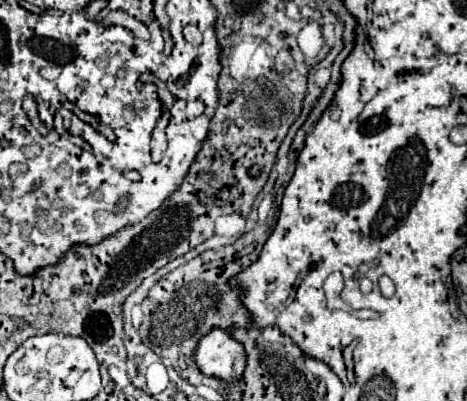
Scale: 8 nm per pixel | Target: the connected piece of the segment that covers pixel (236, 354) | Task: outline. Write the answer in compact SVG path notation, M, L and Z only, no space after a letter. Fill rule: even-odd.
M211 328L195 348L195 364L205 376L241 380L247 354L243 352L243 344L233 340L233 328Z

